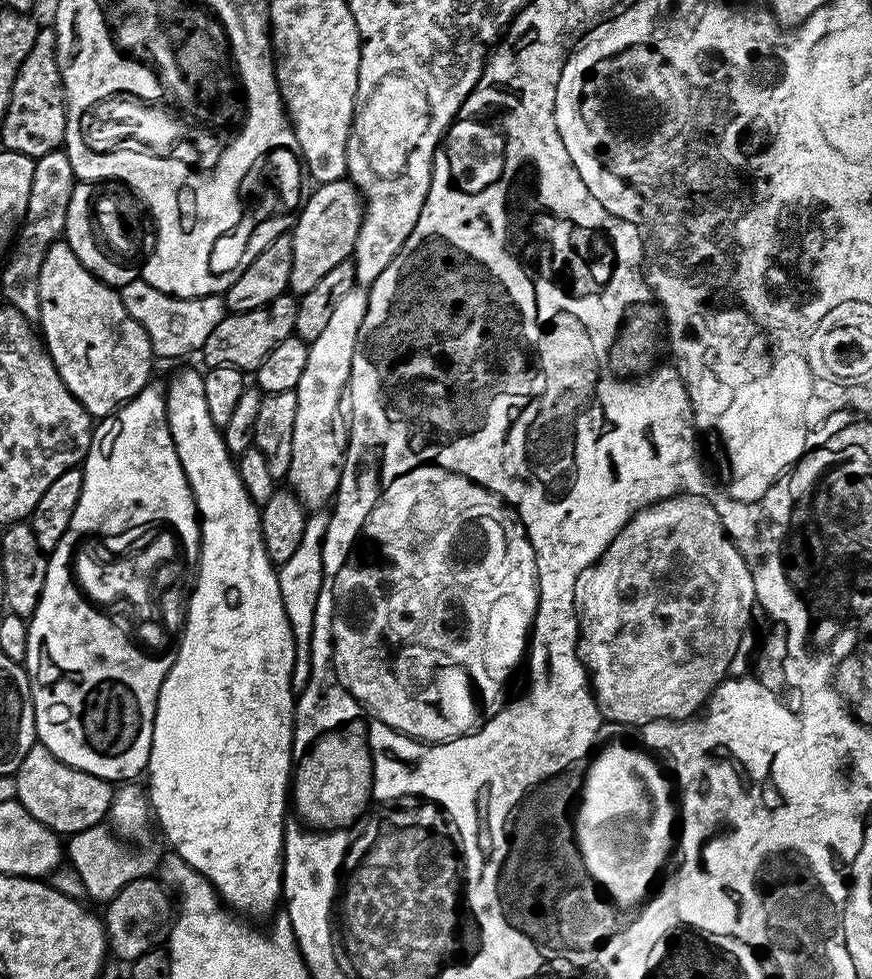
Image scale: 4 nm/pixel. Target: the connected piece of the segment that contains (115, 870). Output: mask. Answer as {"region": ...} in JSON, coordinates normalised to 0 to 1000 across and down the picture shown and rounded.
{"region":[[[110,843],[101,845],[96,849],[86,850],[79,855],[76,862],[76,874],[86,888],[92,897],[94,897],[95,904],[99,905],[102,918],[107,920],[110,918],[116,923],[128,919],[135,912],[138,912],[144,904],[158,897],[175,894],[182,886],[182,875],[180,871],[170,868],[167,864],[154,867],[147,865],[139,857],[128,856],[127,847],[123,843]]]}

